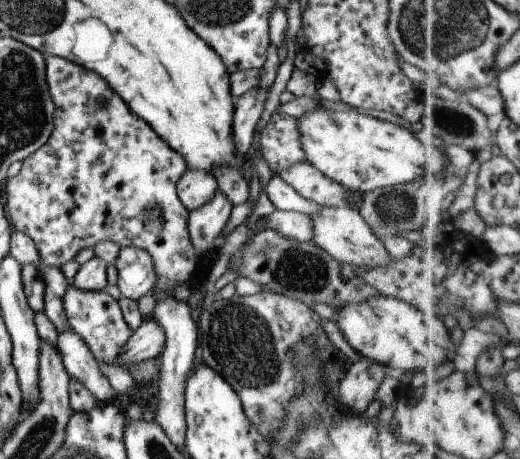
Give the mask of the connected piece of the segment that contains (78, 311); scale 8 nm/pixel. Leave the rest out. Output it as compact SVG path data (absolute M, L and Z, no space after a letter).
M71 284L64 294L64 312L68 316L70 327L84 340L96 360L122 366L118 364L118 354L122 352L124 344L132 338L133 331L124 320L116 299L106 291L82 292Z

